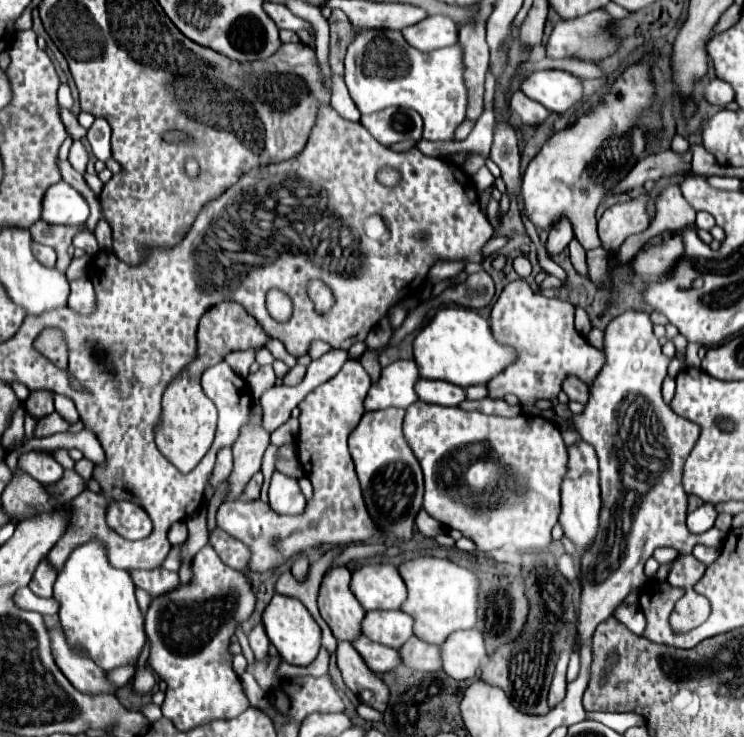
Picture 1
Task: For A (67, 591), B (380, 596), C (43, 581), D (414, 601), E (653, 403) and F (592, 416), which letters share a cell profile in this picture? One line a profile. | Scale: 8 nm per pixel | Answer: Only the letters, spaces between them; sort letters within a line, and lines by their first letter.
A
B
C
D
E F

